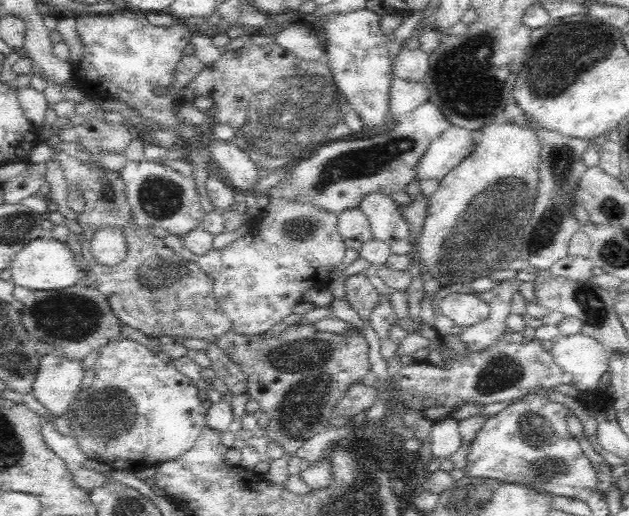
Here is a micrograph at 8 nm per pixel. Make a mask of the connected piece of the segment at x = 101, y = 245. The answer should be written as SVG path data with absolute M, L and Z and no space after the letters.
M114 227L100 229L90 243L90 250L101 265L112 266L123 261L126 256L126 241L123 232Z

